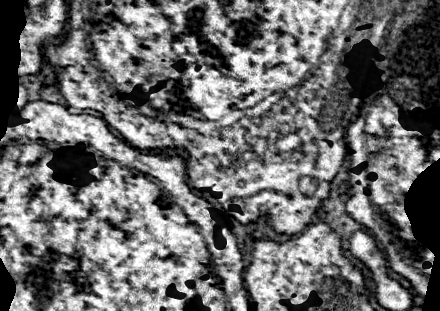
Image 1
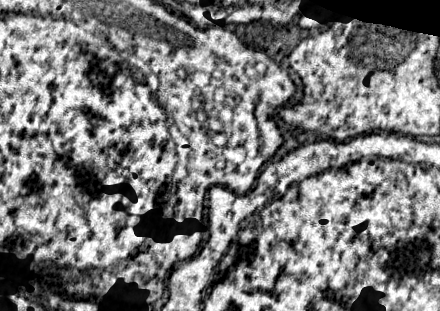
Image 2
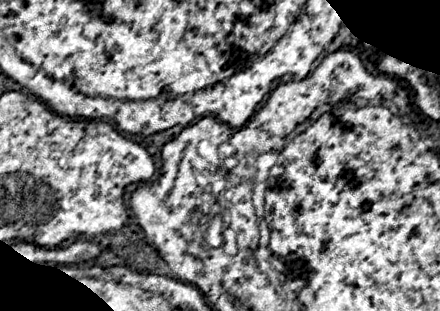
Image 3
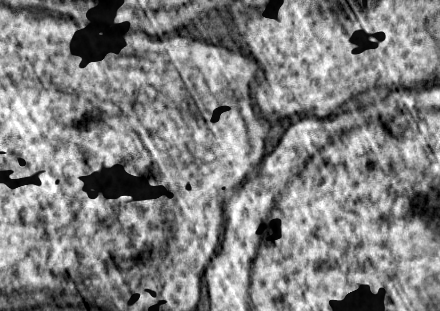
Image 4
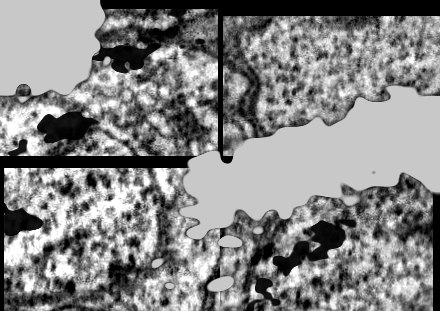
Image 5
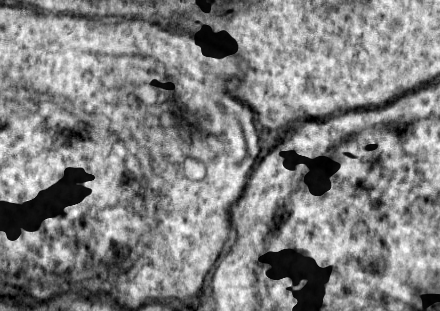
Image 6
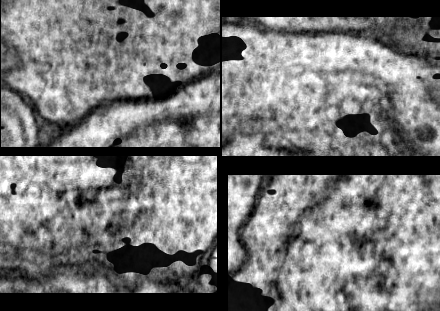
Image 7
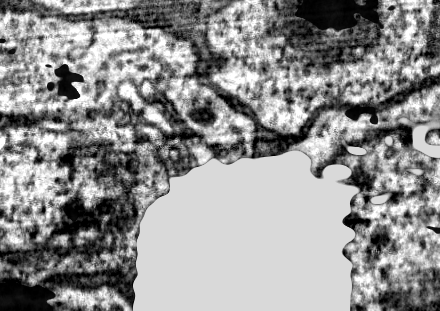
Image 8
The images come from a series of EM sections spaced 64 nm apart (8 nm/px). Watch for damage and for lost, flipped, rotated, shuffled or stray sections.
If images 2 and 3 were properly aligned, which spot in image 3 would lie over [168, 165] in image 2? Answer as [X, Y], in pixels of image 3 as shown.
[272, 166]

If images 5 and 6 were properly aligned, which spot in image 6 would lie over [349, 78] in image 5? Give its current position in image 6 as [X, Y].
[347, 63]

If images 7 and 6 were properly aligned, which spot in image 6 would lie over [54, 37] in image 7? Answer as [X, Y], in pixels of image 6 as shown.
[274, 46]

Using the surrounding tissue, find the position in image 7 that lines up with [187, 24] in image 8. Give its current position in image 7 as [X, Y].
[409, 41]

